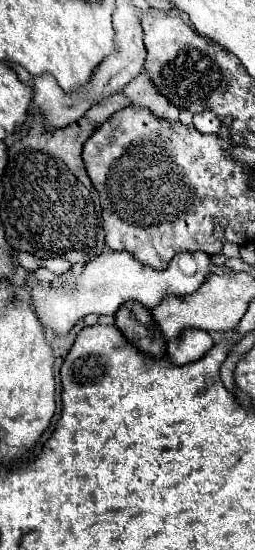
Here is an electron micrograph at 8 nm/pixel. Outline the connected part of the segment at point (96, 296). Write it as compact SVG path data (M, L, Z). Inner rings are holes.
M110 251L84 267L80 275L80 287L74 293L58 293L54 289L34 287L30 291L32 305L42 321L42 325L54 333L68 333L78 319L84 319L90 313L96 315L114 315L120 305L128 301L142 303L146 309L154 309L166 295L192 295L196 293L206 277L210 275L212 259L206 253L176 253L168 269L154 271L154 267L138 261L126 251Z

